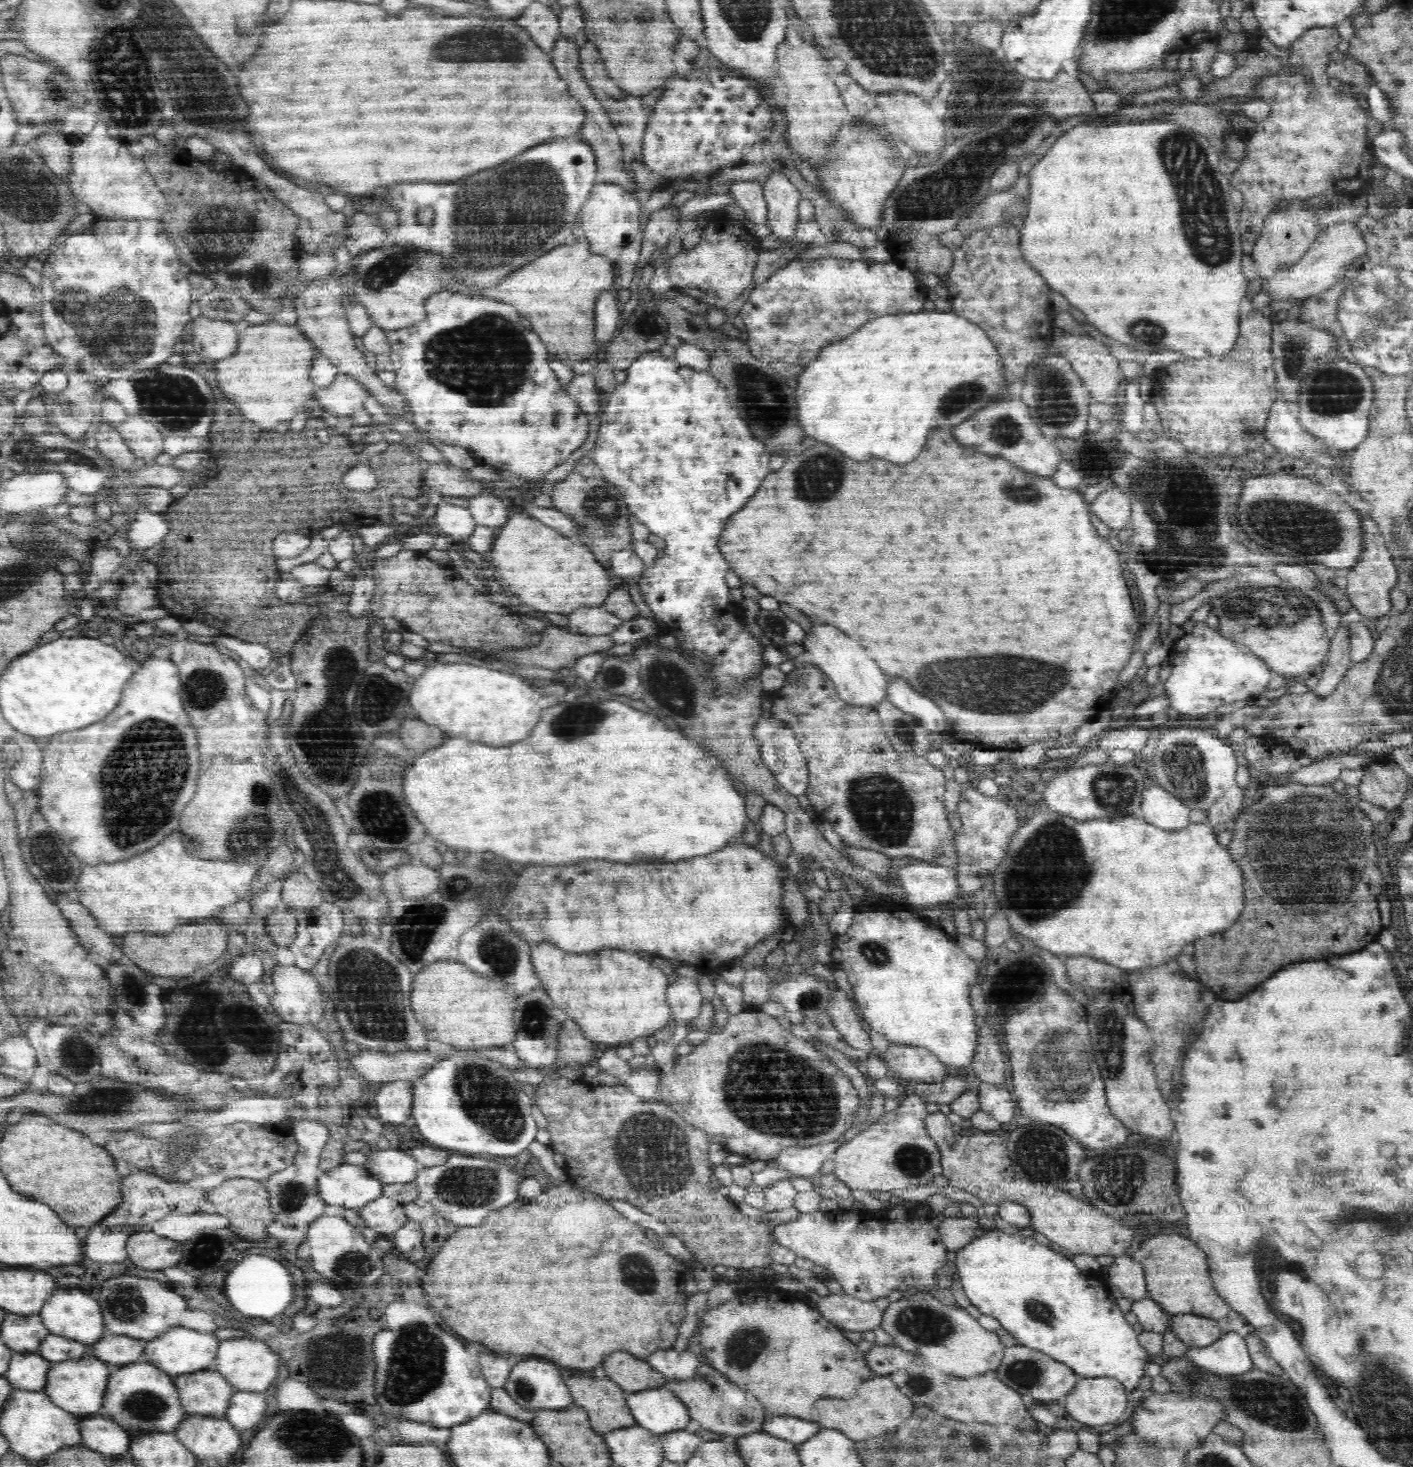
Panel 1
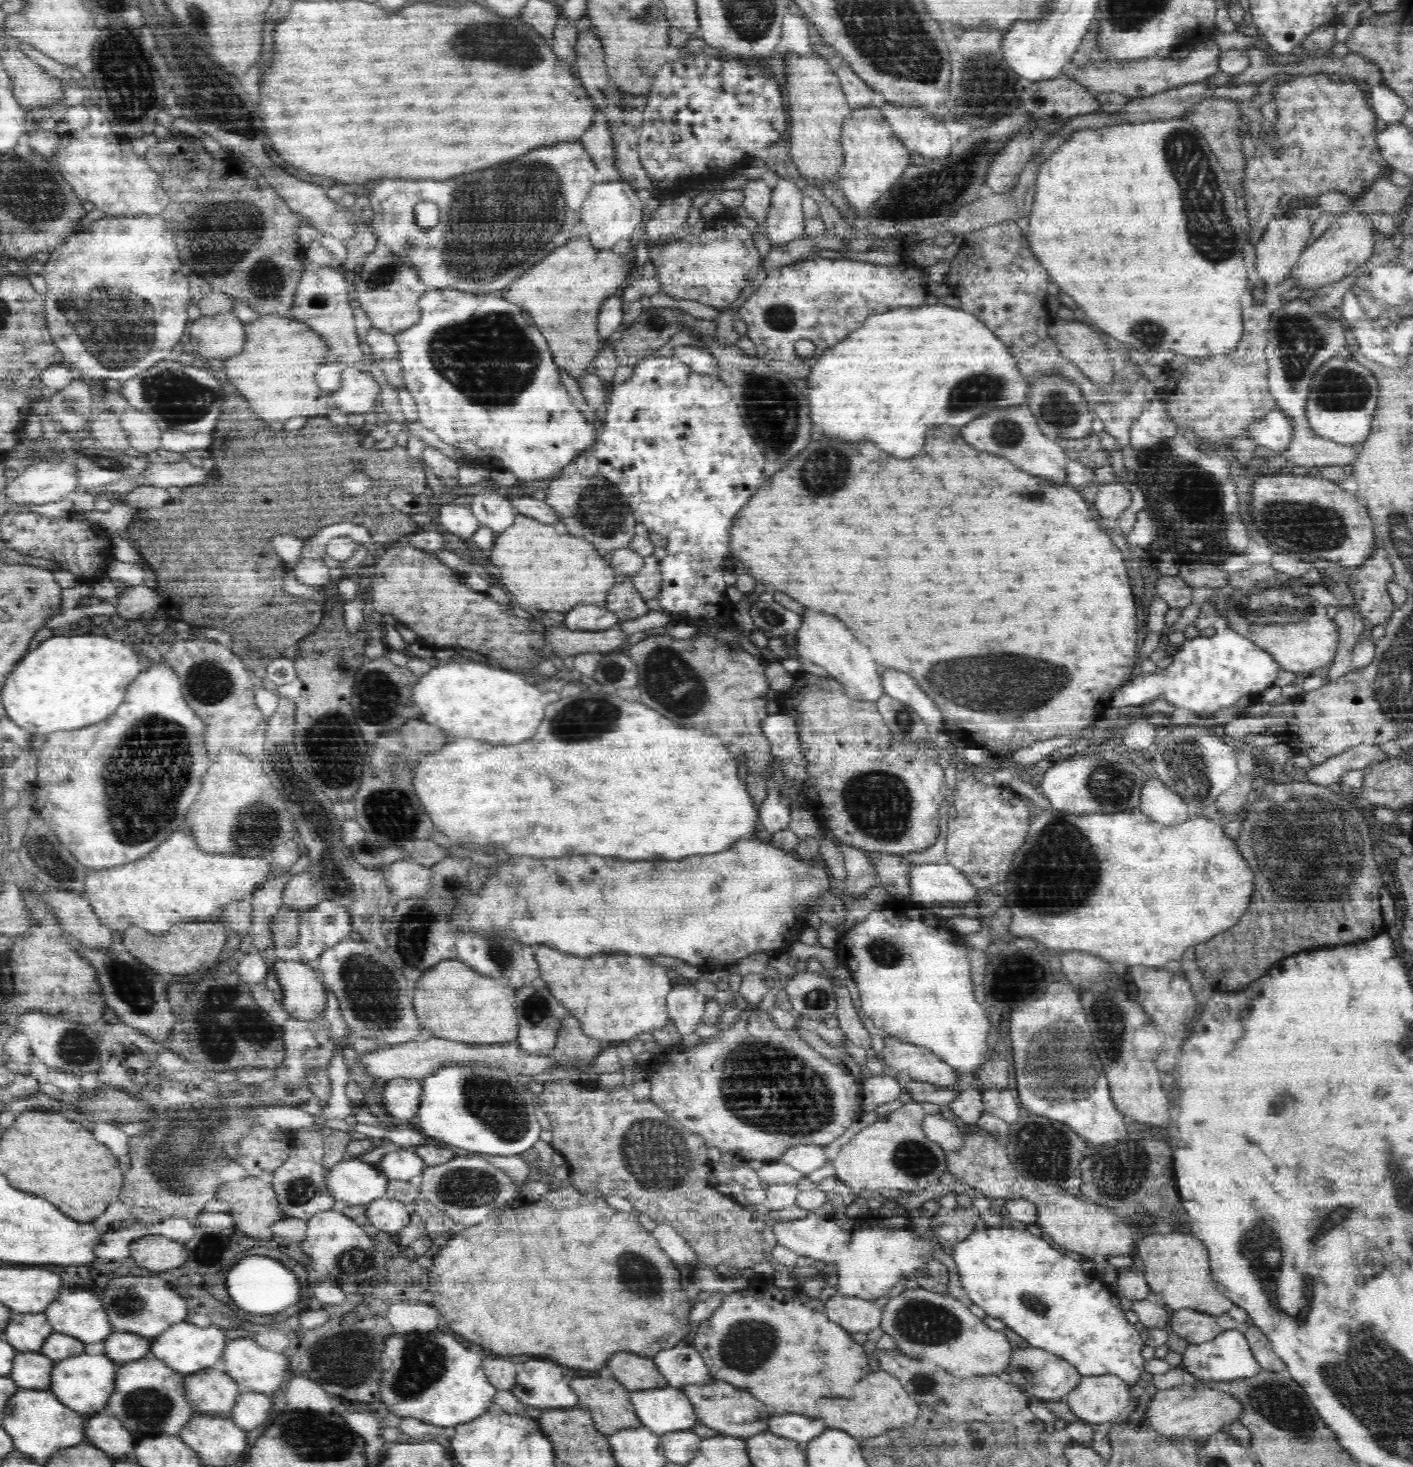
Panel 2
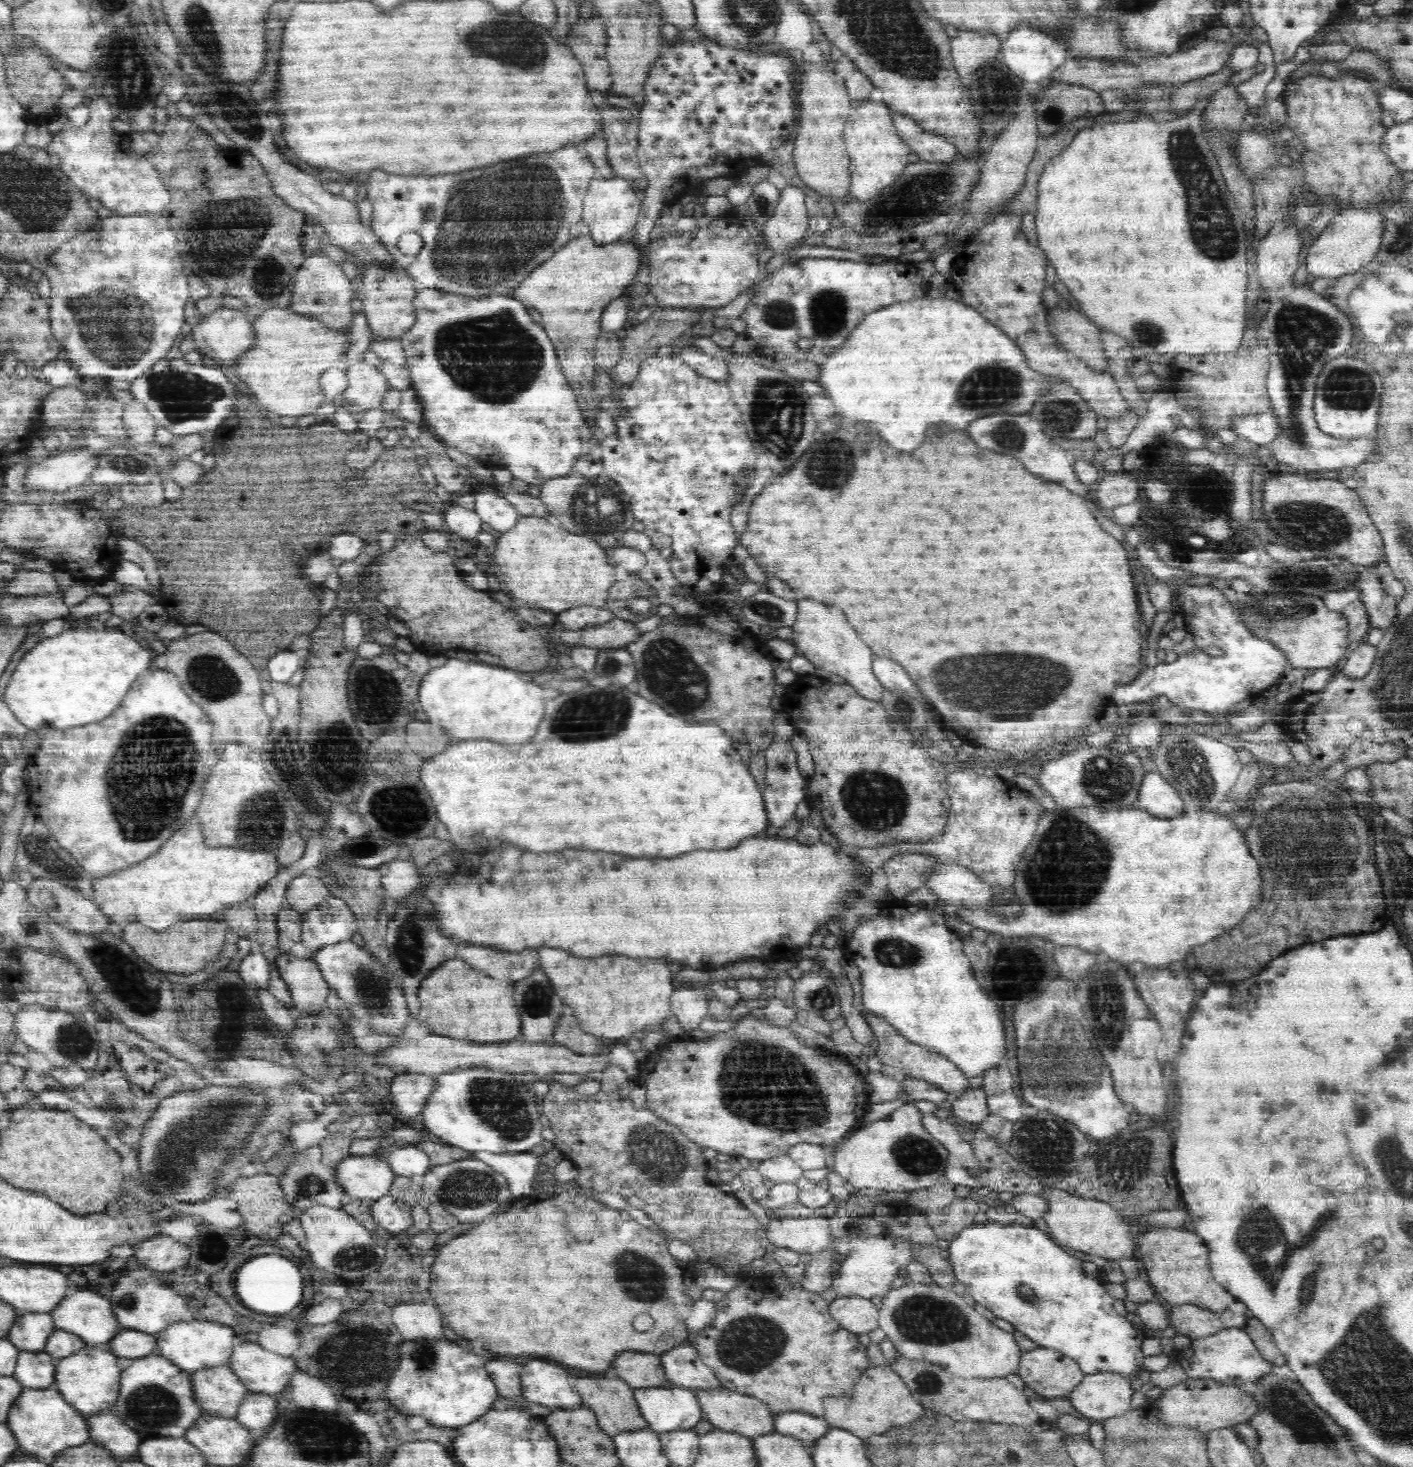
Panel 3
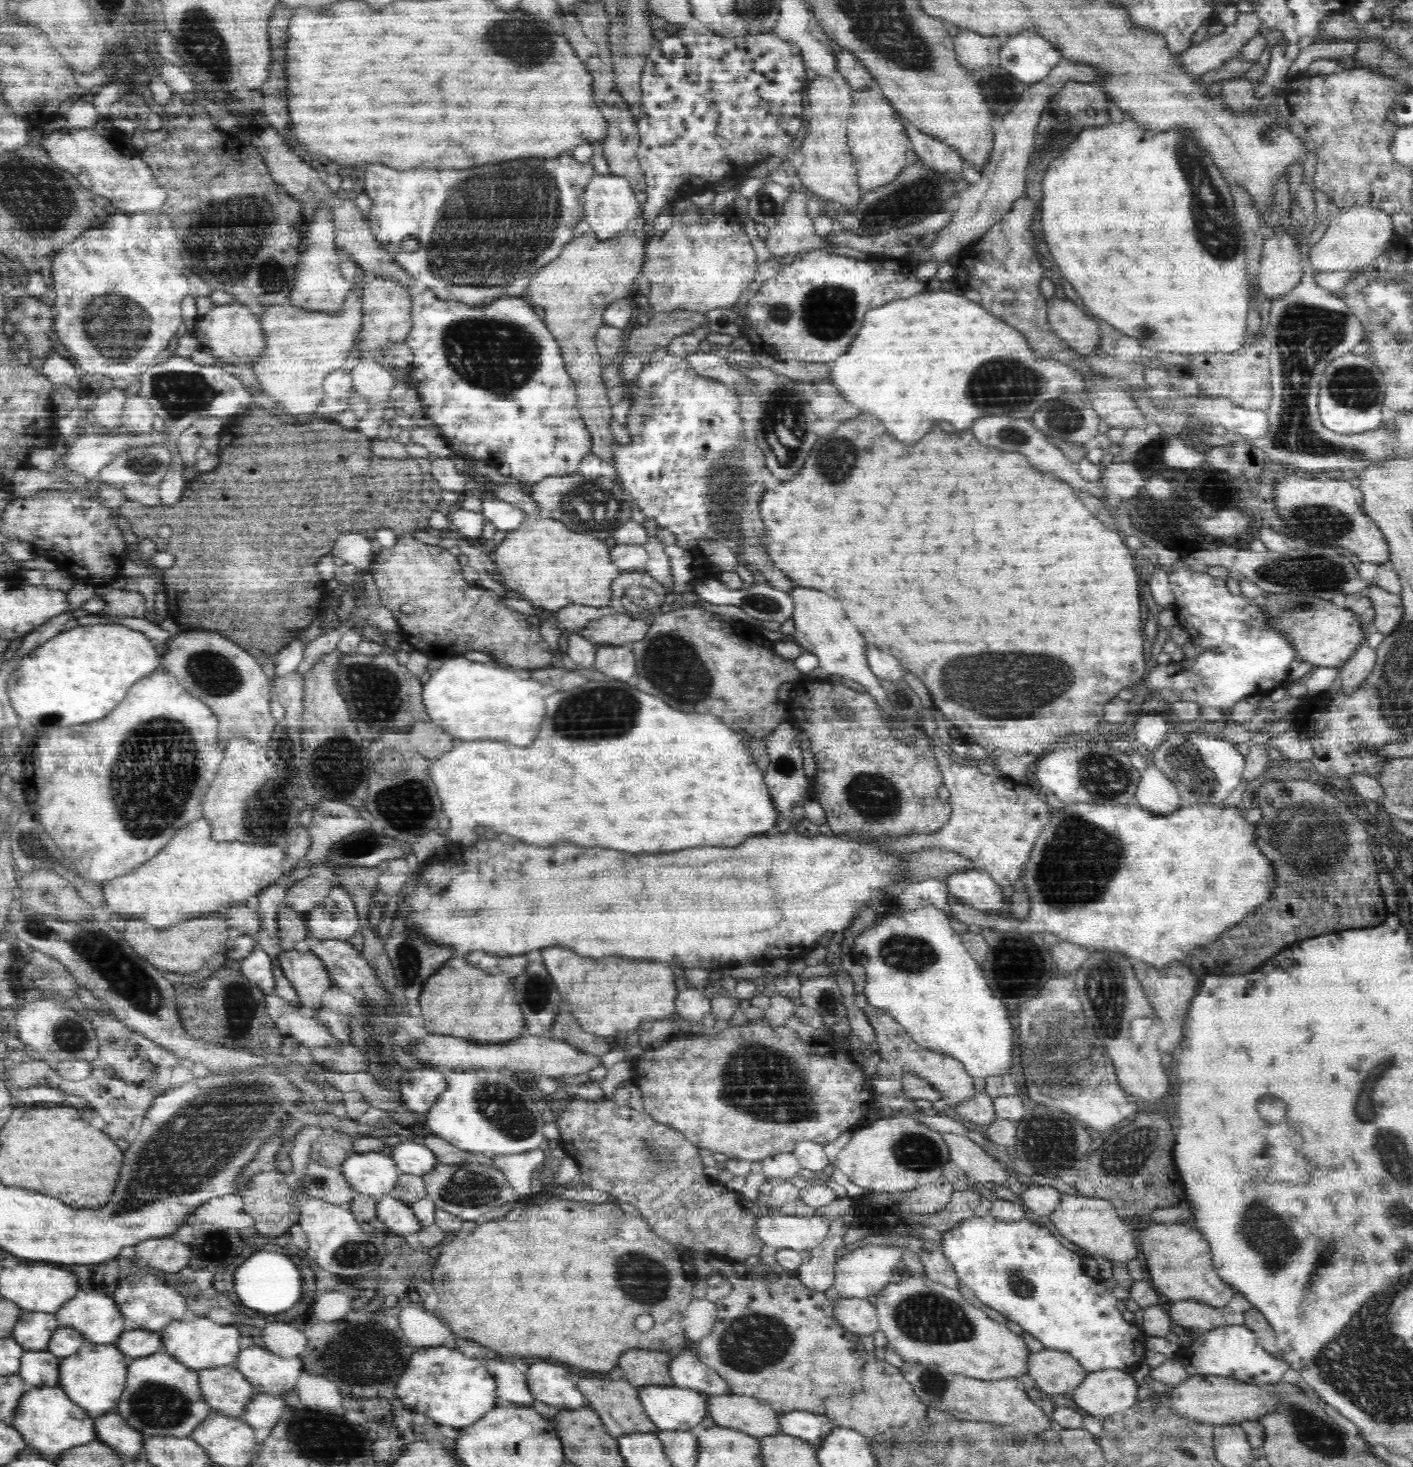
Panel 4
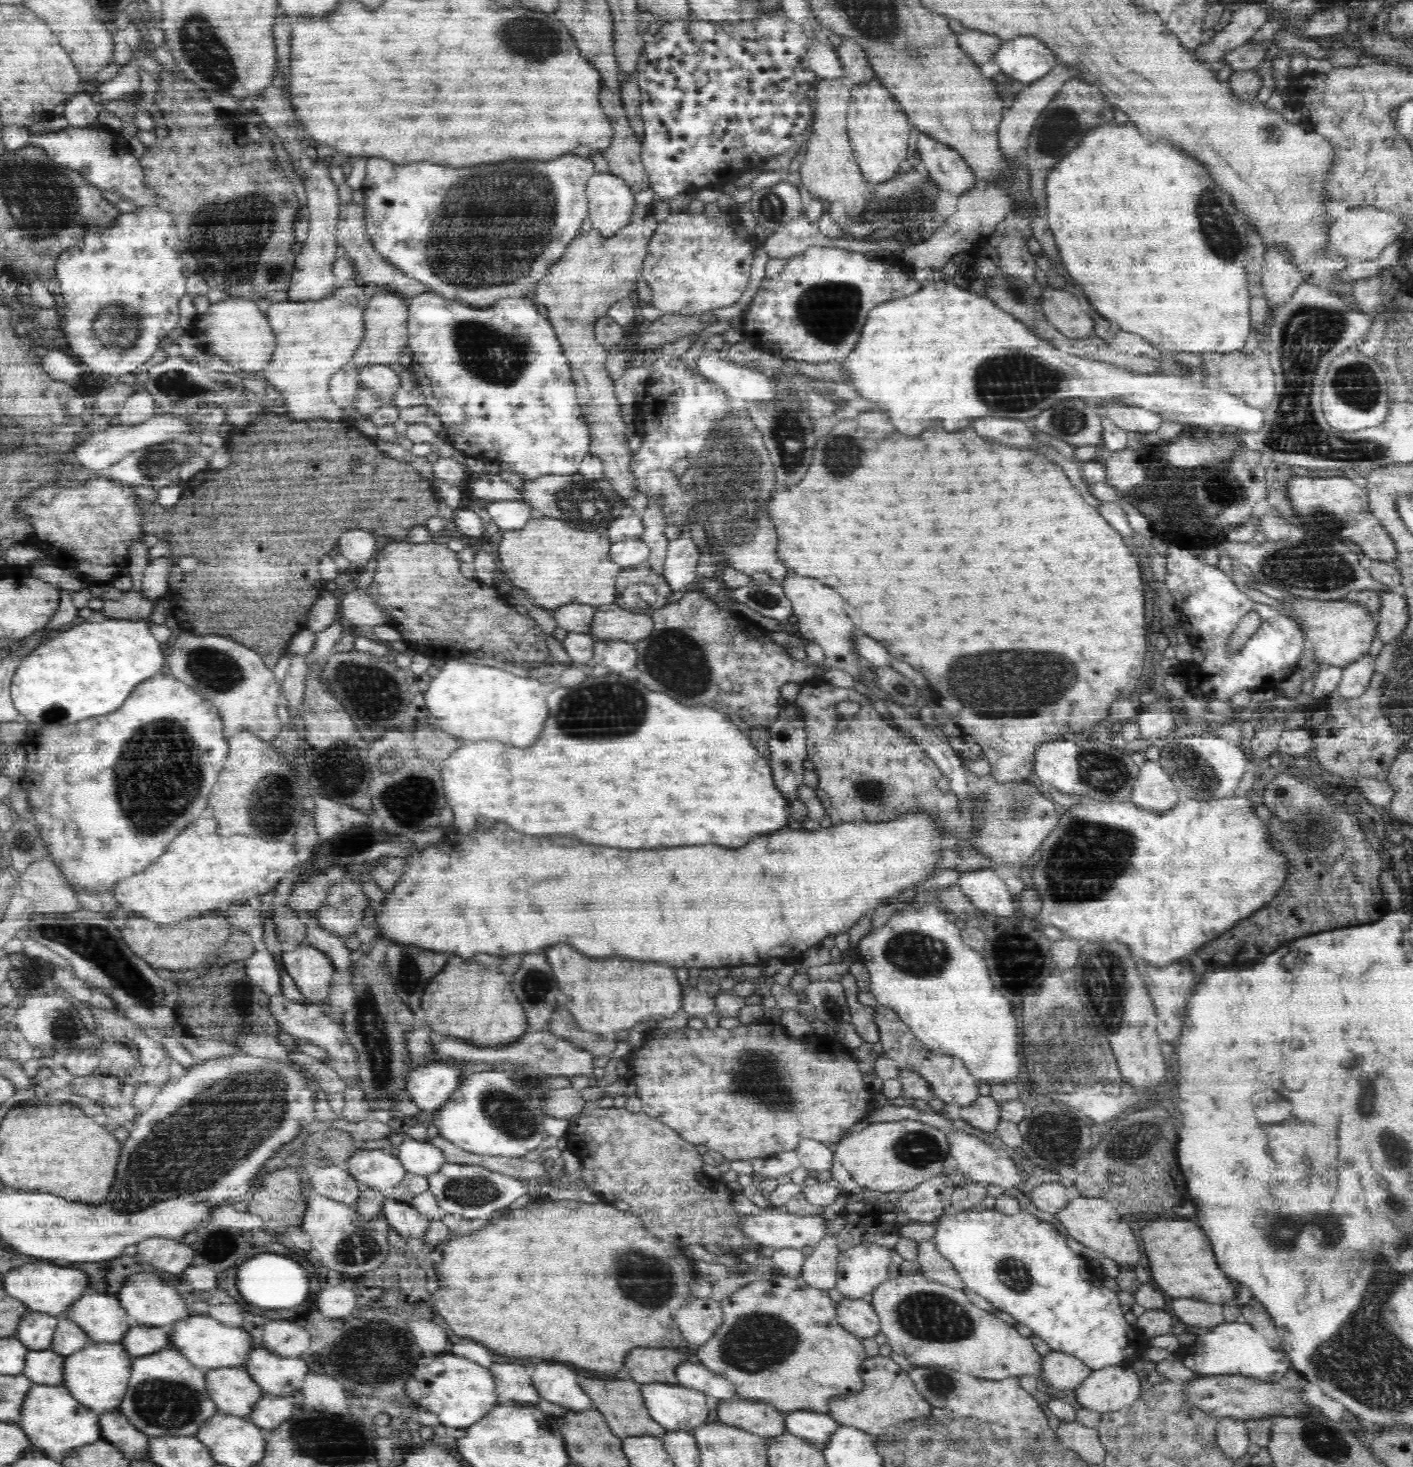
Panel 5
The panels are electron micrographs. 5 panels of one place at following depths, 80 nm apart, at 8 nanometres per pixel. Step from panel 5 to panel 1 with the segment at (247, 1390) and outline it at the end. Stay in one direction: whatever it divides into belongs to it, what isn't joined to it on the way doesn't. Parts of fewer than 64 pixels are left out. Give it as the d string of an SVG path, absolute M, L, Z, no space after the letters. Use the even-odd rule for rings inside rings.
M210 1368L177 1375L176 1378L177 1388L181 1392L181 1404L189 1416L212 1414L211 1417L224 1417L237 1391L222 1373Z

